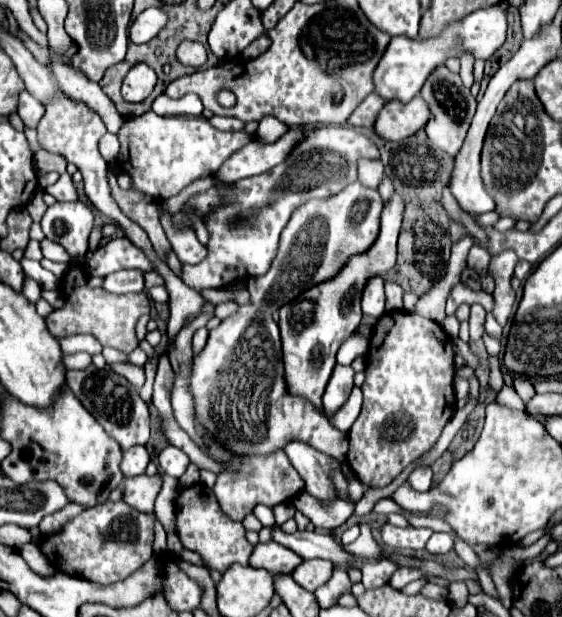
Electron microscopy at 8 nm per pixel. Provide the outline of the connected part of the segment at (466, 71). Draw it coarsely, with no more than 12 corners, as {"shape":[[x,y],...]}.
{"shape":[[466,52],[460,60],[460,76],[466,86],[472,86],[474,56]]}

